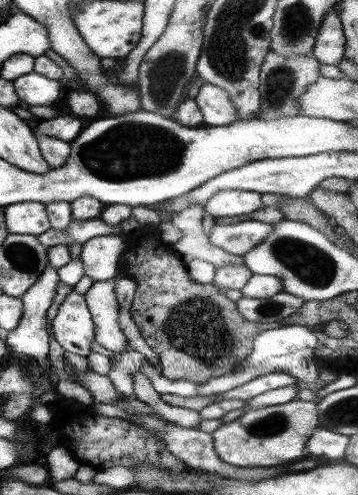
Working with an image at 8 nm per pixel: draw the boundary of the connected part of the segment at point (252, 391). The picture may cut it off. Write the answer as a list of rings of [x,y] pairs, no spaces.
[[[270,372],[260,375],[244,383],[242,387],[235,387],[226,391],[226,393],[208,396],[215,399],[215,402],[228,399],[240,399],[248,402],[249,399],[262,395],[271,389],[280,389],[280,387],[290,387],[290,385],[299,385],[299,381],[286,372]]]

